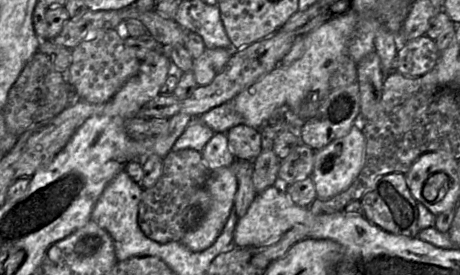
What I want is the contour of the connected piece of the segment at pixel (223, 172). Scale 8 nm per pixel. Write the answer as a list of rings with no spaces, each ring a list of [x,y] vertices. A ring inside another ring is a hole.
[[[232,165],[210,171],[206,189],[209,194],[208,208],[180,241],[194,252],[203,251],[215,242],[234,206],[237,178]]]

